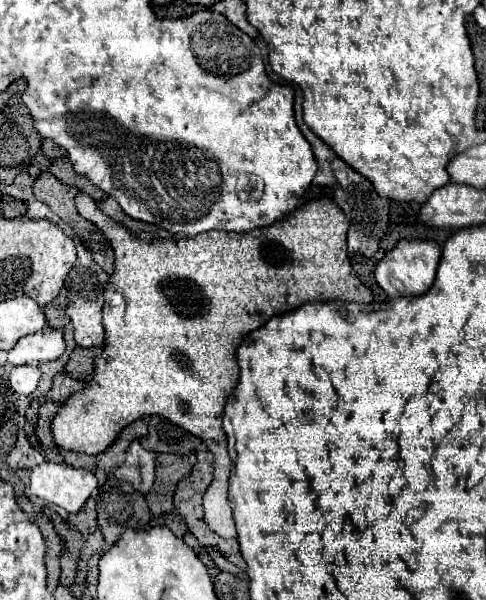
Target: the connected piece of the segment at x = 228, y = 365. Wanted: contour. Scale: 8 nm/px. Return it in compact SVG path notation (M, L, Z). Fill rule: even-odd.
M78 191L76 193L76 209L78 213L84 217L84 219L90 219L94 225L98 225L104 235L108 237L112 249L114 249L114 255L116 255L116 261L114 261L114 273L110 275L110 281L104 289L104 309L102 309L102 323L104 323L104 349L102 349L102 355L94 361L94 375L92 379L88 381L88 385L82 389L82 391L76 391L72 397L66 399L66 403L60 407L60 411L54 415L52 419L52 437L56 441L58 447L62 449L72 449L72 451L84 451L88 455L96 455L96 453L102 453L114 439L116 435L132 421L140 419L140 417L146 417L146 415L162 415L164 419L180 425L184 431L188 433L194 433L196 437L200 437L206 447L214 453L214 479L212 483L208 485L206 493L204 493L204 521L206 525L216 531L220 537L224 539L232 539L236 537L236 527L234 527L234 519L232 519L232 509L228 505L228 477L230 477L230 457L228 457L228 451L226 451L226 433L222 427L218 427L218 419L222 417L222 411L224 411L224 403L228 399L228 395L232 393L232 389L236 387L236 381L238 381L238 365L236 365L236 345L240 345L242 337L248 335L250 331L258 329L258 325L264 325L272 315L280 315L280 313L286 313L286 311L292 311L296 309L298 305L304 305L308 301L356 301L356 303L370 303L372 301L372 293L360 283L360 279L354 275L352 271L352 265L350 265L350 259L348 259L348 251L346 251L346 231L348 231L348 219L346 215L342 213L342 209L338 205L334 205L332 199L314 199L314 201L308 201L306 205L298 207L294 213L286 215L284 219L268 225L268 227L260 227L260 229L254 229L254 231L248 231L248 233L226 233L226 231L206 231L206 233L200 233L196 237L170 237L170 239L142 239L140 235L136 237L136 233L132 233L128 227L112 221L108 215L104 215L96 201Z

